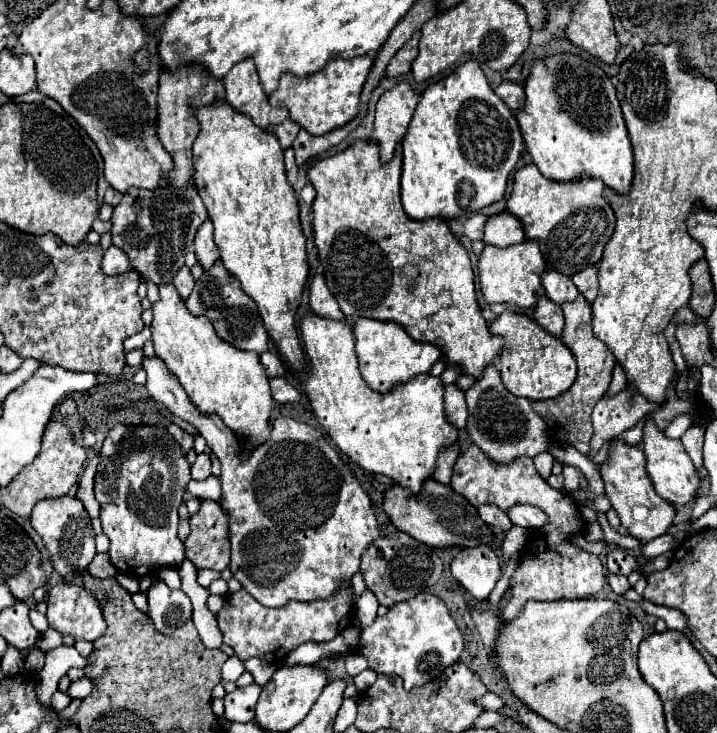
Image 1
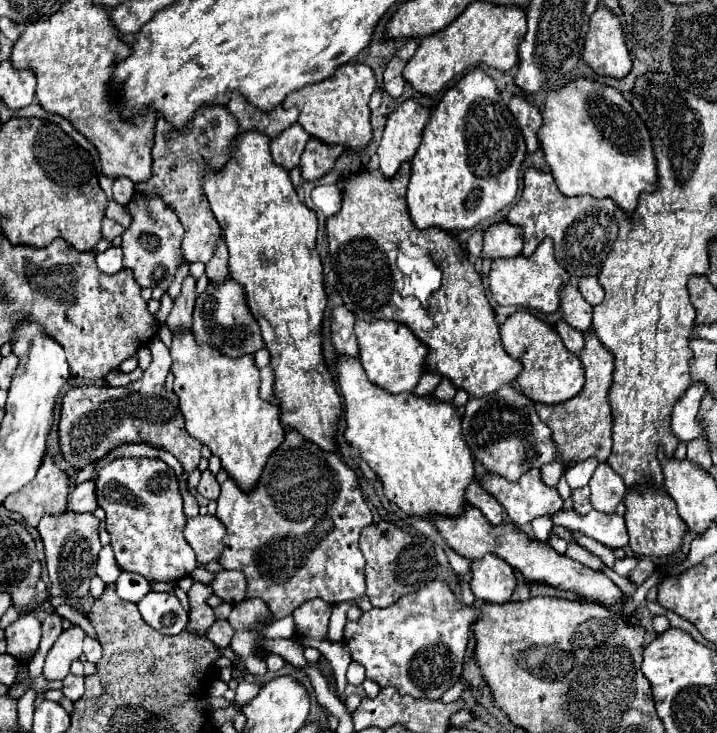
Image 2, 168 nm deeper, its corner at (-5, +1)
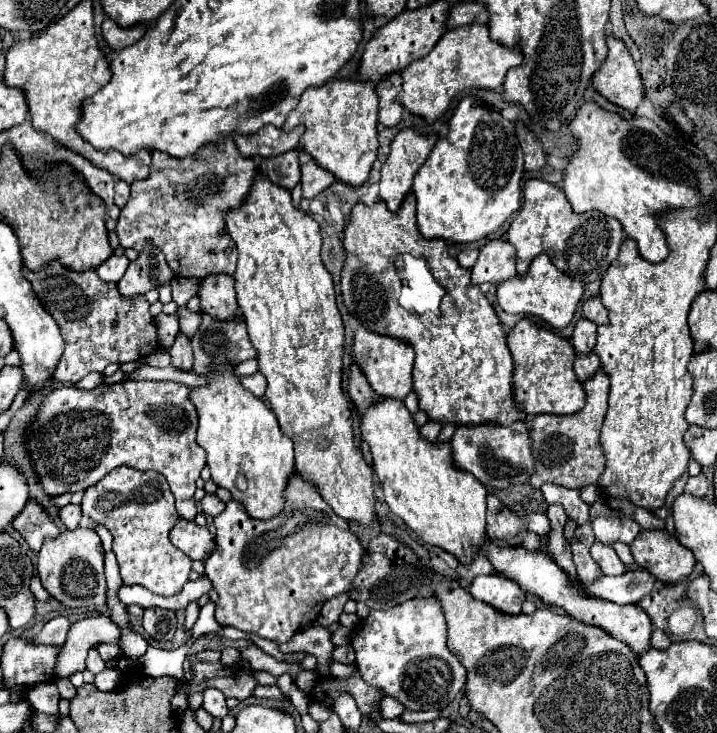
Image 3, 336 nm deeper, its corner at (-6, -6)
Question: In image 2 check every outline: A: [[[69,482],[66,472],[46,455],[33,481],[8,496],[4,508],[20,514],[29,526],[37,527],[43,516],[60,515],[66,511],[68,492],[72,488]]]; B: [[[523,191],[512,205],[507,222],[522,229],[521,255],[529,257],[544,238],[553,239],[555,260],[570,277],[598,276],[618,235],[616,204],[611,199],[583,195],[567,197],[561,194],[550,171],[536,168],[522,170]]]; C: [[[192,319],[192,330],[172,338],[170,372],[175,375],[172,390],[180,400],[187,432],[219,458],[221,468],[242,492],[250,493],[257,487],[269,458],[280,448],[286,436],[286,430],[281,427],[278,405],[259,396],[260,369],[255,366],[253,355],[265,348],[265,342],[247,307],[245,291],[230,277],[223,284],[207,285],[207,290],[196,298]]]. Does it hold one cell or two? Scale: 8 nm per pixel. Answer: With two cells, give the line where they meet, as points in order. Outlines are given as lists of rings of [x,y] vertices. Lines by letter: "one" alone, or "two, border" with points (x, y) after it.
A: one
B: one
C: two, border (192, 330), (193, 338), (198, 343), (212, 346), (222, 354), (231, 357), (252, 355)

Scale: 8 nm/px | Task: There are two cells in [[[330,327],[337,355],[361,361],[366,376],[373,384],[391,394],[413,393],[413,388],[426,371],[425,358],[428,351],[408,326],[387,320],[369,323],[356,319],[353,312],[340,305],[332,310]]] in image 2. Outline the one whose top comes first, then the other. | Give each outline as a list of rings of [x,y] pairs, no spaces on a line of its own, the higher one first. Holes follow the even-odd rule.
[[[340,305],[332,310],[330,333],[338,356],[359,358],[359,346],[354,329],[355,322],[356,316],[346,306]]]
[[[356,319],[354,329],[359,346],[358,360],[369,380],[391,394],[413,393],[413,388],[426,371],[425,358],[428,353],[413,331],[400,322],[377,320],[369,323],[361,319]]]

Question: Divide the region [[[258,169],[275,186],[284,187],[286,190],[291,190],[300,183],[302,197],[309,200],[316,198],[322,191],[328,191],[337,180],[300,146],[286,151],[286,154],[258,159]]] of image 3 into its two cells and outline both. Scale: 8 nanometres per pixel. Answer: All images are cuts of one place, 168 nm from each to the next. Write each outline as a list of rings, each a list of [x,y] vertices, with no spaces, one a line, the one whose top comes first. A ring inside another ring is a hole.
[[[297,146],[294,150],[286,151],[286,154],[258,159],[258,169],[263,171],[264,177],[275,183],[275,186],[291,190],[301,181],[299,156],[302,151],[302,148]]]
[[[302,151],[299,156],[301,170],[302,197],[306,199],[316,198],[320,193],[328,191],[337,180],[330,171],[320,167],[312,155]]]

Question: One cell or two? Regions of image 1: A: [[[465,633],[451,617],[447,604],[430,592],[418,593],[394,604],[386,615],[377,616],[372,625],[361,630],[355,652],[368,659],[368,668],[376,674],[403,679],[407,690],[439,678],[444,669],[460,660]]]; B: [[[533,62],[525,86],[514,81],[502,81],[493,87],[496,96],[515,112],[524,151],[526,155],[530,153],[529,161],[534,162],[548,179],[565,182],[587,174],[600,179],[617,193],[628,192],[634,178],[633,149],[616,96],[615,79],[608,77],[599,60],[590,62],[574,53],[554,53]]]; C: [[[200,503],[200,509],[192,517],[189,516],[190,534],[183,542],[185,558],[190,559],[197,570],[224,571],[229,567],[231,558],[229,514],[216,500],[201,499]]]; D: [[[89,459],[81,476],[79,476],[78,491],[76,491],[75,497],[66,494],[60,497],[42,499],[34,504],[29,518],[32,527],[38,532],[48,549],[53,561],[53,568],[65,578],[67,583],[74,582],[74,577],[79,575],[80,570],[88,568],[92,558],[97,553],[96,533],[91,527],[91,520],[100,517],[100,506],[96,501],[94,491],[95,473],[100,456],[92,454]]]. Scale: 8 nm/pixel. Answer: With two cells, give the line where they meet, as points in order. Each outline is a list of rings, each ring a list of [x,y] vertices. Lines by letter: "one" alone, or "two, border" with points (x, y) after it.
A: one
B: two, border (523, 86), (523, 106), (515, 112)
C: one
D: two, border (75, 497), (83, 504), (83, 508), (90, 520)

